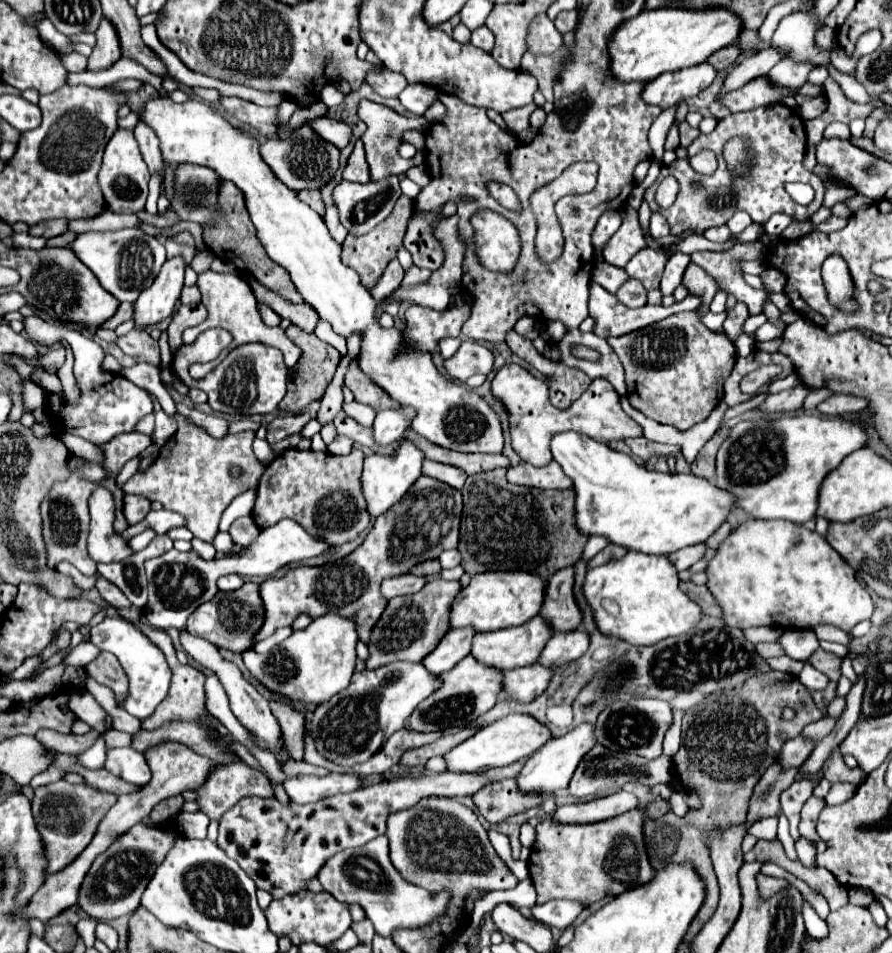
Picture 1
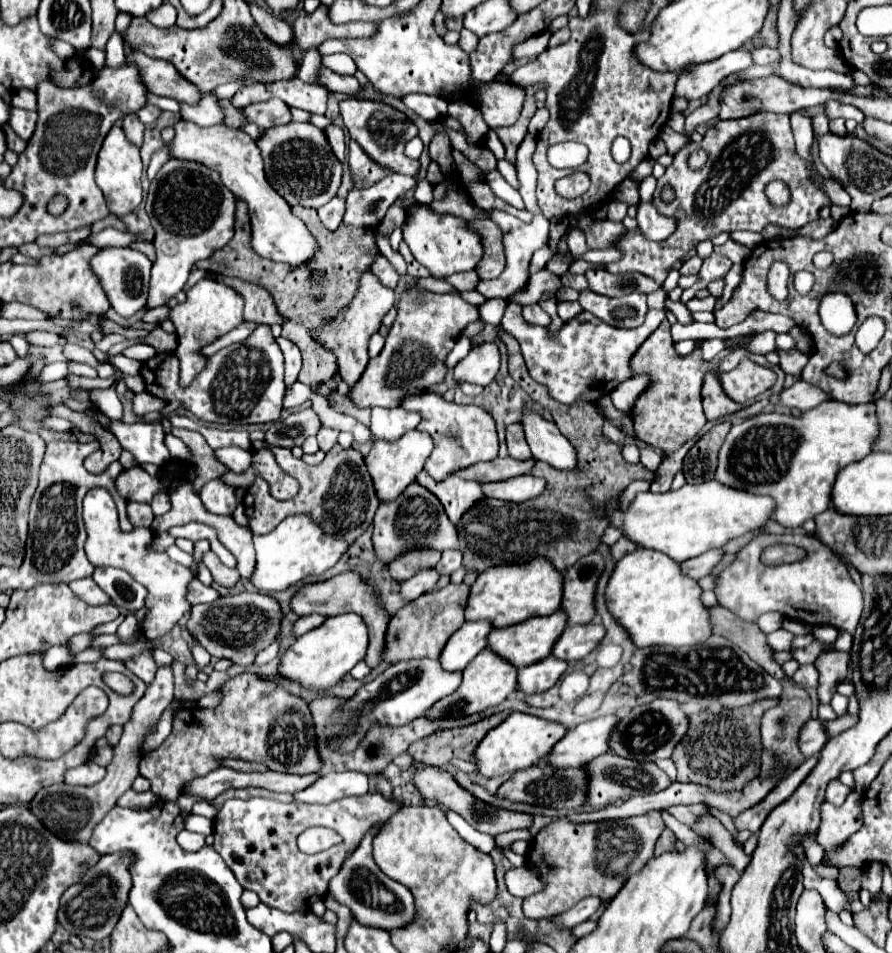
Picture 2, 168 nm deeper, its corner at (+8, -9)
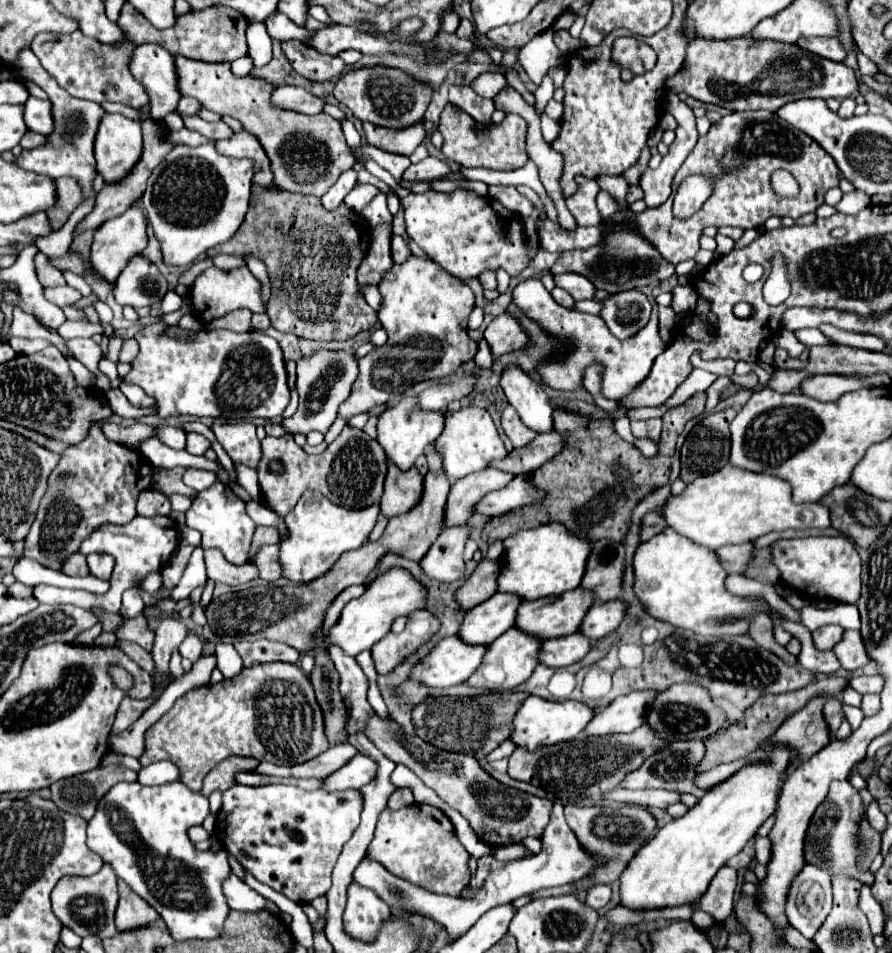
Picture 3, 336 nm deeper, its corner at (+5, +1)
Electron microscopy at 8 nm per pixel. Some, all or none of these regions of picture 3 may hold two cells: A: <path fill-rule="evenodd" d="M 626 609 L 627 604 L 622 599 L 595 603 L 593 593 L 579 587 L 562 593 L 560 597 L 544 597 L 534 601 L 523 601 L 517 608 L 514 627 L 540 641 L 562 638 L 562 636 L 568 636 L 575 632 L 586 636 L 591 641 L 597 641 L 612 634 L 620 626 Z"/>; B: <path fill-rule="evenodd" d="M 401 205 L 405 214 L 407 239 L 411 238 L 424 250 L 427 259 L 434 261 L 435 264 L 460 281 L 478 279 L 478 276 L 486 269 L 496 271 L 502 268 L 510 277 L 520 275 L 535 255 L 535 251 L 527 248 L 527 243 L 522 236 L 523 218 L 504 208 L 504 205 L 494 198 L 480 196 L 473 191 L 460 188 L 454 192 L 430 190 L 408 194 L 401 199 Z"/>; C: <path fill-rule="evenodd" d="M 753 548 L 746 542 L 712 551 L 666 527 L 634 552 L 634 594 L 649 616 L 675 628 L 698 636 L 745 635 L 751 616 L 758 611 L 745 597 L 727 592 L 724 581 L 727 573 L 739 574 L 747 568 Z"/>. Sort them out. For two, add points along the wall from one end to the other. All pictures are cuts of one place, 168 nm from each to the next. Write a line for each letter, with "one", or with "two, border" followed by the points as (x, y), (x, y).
A: two, border (594, 602), (583, 615), (578, 631)
B: one
C: two, border (713, 550), (718, 562), (726, 573)

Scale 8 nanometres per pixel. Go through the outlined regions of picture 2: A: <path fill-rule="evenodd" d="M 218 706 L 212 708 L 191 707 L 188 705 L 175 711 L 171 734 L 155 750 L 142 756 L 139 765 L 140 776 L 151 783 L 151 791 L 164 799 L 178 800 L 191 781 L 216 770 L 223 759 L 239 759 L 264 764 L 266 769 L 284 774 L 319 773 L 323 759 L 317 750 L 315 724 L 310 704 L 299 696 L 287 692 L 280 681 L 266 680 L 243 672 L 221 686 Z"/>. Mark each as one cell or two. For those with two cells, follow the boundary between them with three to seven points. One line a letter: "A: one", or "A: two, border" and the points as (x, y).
A: one

